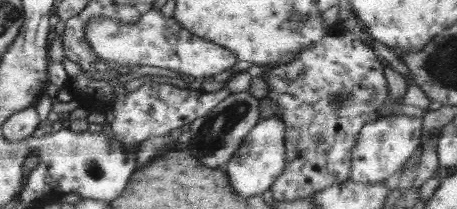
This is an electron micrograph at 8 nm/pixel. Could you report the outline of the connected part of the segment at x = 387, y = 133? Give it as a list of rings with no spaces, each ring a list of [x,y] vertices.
[[[402,113],[381,117],[379,121],[369,122],[360,130],[352,158],[352,171],[349,180],[377,184],[393,176],[411,158],[421,142],[423,117],[408,116]]]

